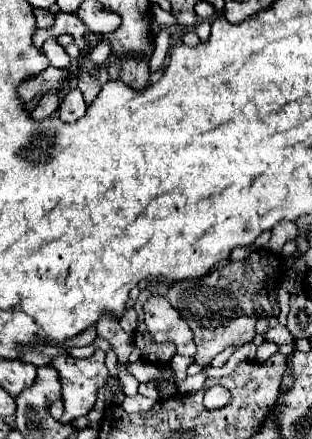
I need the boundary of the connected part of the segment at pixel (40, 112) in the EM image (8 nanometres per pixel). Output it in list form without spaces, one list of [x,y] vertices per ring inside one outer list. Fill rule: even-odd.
[[[47,95],[47,97],[43,97],[37,103],[37,107],[33,109],[33,121],[43,121],[45,117],[51,117],[53,111],[57,111],[59,101],[61,101],[59,95]]]

